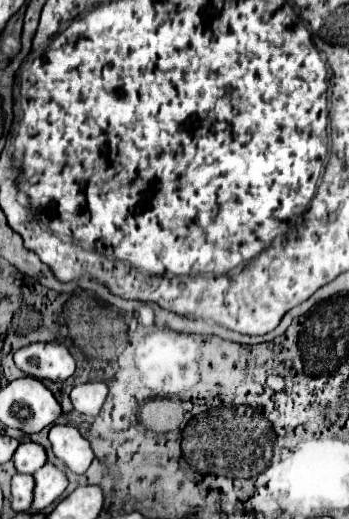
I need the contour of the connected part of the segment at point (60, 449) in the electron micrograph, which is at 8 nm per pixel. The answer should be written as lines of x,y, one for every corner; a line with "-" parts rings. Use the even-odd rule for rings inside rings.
54,425
50,429
50,443
54,455
74,473
82,475
90,467
94,453
90,441
80,435
74,425

